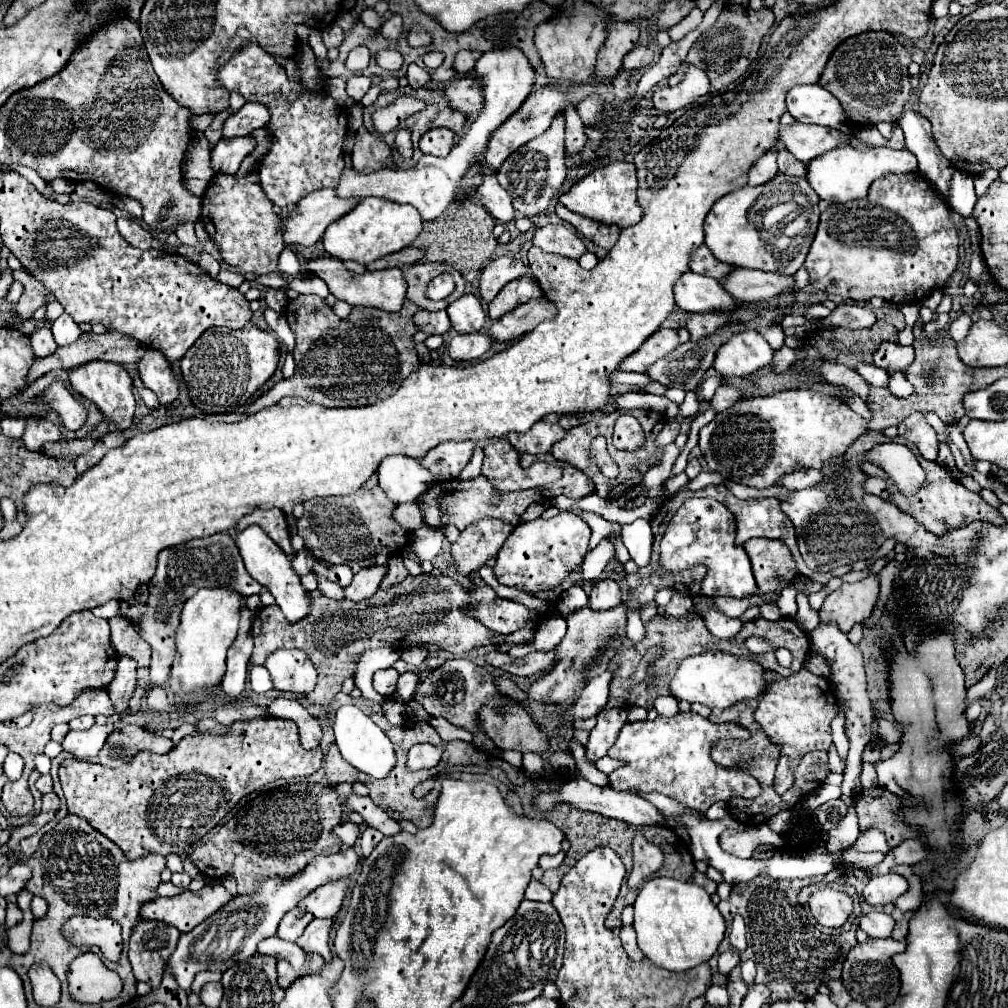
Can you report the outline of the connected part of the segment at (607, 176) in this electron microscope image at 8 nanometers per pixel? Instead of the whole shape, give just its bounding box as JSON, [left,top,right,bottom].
[559,162,643,228]

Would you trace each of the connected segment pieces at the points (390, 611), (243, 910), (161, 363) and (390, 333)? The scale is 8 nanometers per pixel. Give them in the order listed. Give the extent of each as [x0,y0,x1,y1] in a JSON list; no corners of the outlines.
[[251,576,543,706],[165,848,359,990],[137,348,179,404],[247,294,419,414]]

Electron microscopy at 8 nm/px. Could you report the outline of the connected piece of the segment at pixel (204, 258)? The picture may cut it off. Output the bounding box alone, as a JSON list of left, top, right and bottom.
[199,252,221,276]

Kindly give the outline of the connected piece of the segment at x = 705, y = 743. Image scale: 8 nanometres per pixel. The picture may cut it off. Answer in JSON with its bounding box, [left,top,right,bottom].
[607,712,759,812]

